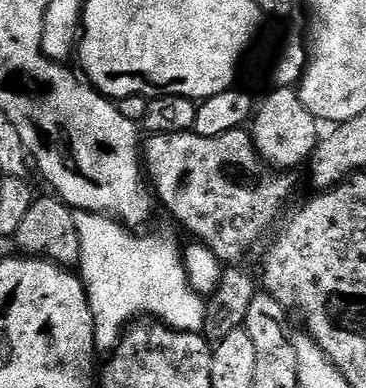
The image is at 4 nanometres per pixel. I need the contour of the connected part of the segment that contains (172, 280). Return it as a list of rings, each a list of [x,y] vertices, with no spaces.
[[[76,212],[75,222],[81,239],[77,269],[84,287],[87,288],[87,302],[95,324],[95,347],[100,354],[114,354],[115,348],[119,346],[119,338],[138,318],[135,317],[138,313],[147,313],[143,315],[150,315],[167,328],[180,333],[202,334],[207,310],[204,298],[192,289],[191,282],[187,280],[184,262],[180,254],[179,257],[175,254],[169,242],[154,241],[151,237],[134,237],[131,234],[134,232],[128,231],[120,222],[94,213]]]

